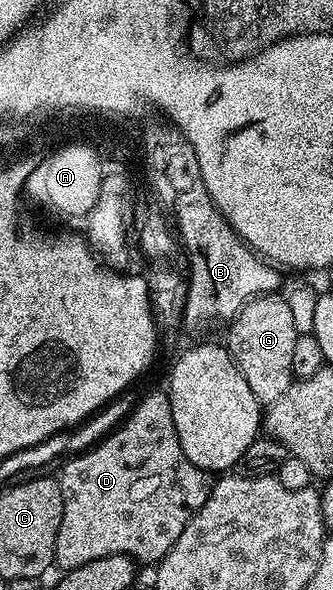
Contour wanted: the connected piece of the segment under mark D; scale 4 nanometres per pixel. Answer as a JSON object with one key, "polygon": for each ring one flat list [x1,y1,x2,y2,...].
{"polygon":[[167,392,145,395,139,407,136,405,121,425,98,445,78,456,68,457,63,463,63,471,57,474,63,497,63,515,61,528,57,528,54,561,54,565,60,566,63,572,81,568,81,564,89,564,89,560,101,560,101,556,118,554,129,556,139,564,157,564,169,548,177,544,177,536,185,532,185,524,189,524,201,504,209,500,213,485,212,475,197,468,197,464,185,456,185,448,181,448,181,440,173,424,171,396]]}

